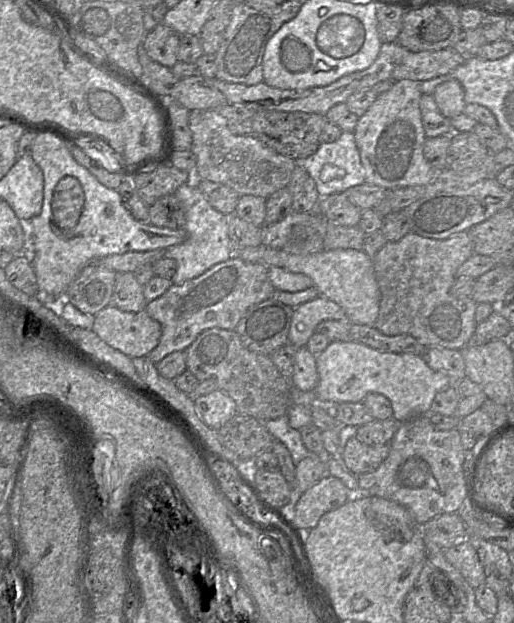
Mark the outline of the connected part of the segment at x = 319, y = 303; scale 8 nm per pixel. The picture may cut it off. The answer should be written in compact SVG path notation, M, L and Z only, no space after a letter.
M319 295L294 309L288 340L298 348L306 347L316 327L325 320L346 320L344 310L335 302Z

